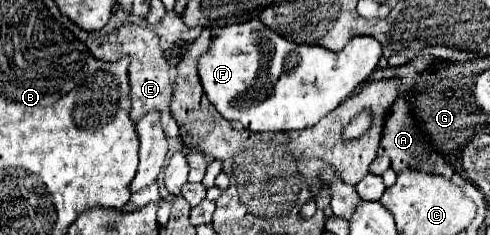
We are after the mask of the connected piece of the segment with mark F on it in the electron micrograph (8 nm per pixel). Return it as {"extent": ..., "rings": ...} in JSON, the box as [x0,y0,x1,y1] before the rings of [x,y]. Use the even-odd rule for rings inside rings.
{"extent":[198,19,382,131],"rings":[[[260,19],[250,23],[236,23],[218,31],[210,49],[198,59],[198,77],[206,97],[218,113],[242,123],[250,131],[298,131],[316,125],[322,117],[334,111],[366,77],[376,69],[382,57],[382,45],[374,37],[354,37],[342,53],[332,53],[318,45],[296,45],[270,31]]]}

